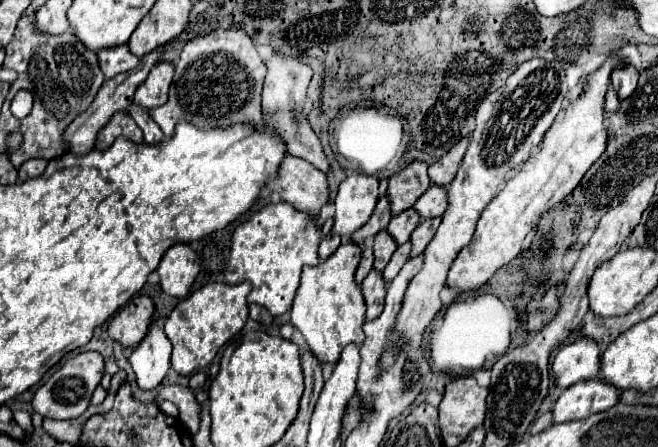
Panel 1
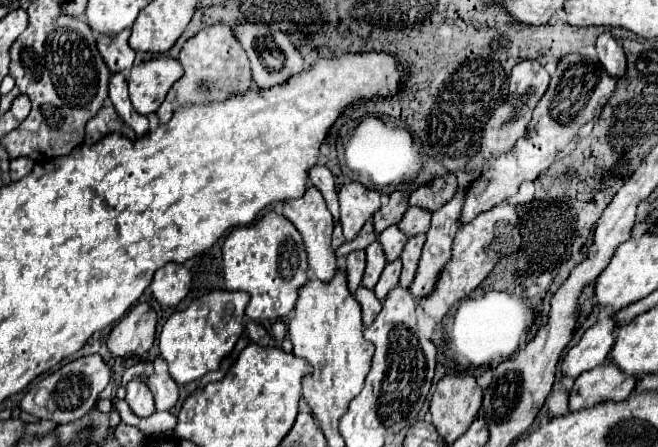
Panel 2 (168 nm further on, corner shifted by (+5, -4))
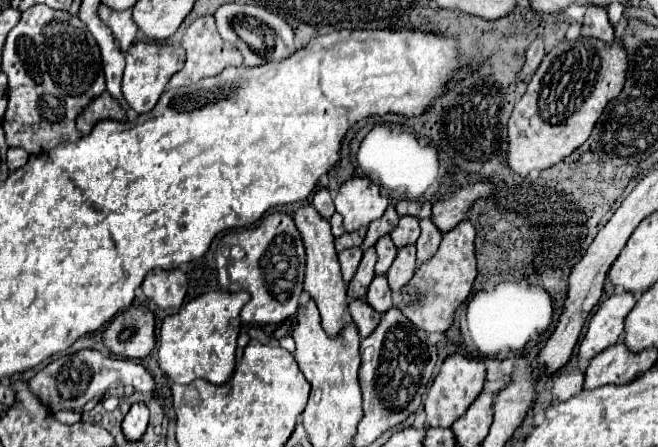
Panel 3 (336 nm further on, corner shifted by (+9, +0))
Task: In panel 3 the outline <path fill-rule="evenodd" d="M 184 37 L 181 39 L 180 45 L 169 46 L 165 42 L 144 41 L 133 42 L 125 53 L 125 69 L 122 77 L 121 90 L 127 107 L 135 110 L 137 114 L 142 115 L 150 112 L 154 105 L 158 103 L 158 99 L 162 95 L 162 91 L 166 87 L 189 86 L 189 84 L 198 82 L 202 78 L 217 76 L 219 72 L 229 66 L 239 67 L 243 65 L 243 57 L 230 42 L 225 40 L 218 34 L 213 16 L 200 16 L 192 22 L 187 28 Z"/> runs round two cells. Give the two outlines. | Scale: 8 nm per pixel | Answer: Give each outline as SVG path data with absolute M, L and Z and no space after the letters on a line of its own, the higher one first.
M200 16L192 22L187 28L184 37L181 39L182 48L186 52L185 64L182 70L177 74L173 74L167 87L189 86L189 84L198 82L202 78L217 76L219 72L229 66L239 67L243 65L243 57L230 42L225 40L218 34L213 16Z
M133 42L125 53L125 69L121 85L127 107L132 108L139 115L150 112L158 103L172 75L177 74L184 67L185 57L186 52L181 44L169 46L165 42Z

